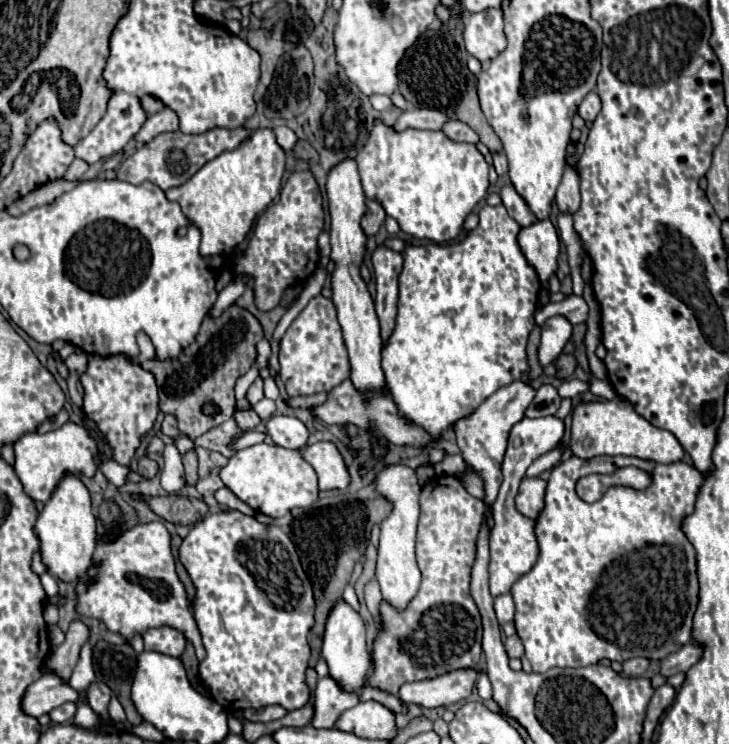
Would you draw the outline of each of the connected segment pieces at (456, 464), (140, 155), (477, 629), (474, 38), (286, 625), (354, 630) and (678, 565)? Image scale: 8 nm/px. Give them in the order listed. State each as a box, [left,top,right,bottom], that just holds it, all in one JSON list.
[[436,456,470,474],[118,128,250,190],[368,476,486,694],[464,8,506,64],[180,510,314,710],[322,598,370,690],[512,456,702,674]]

